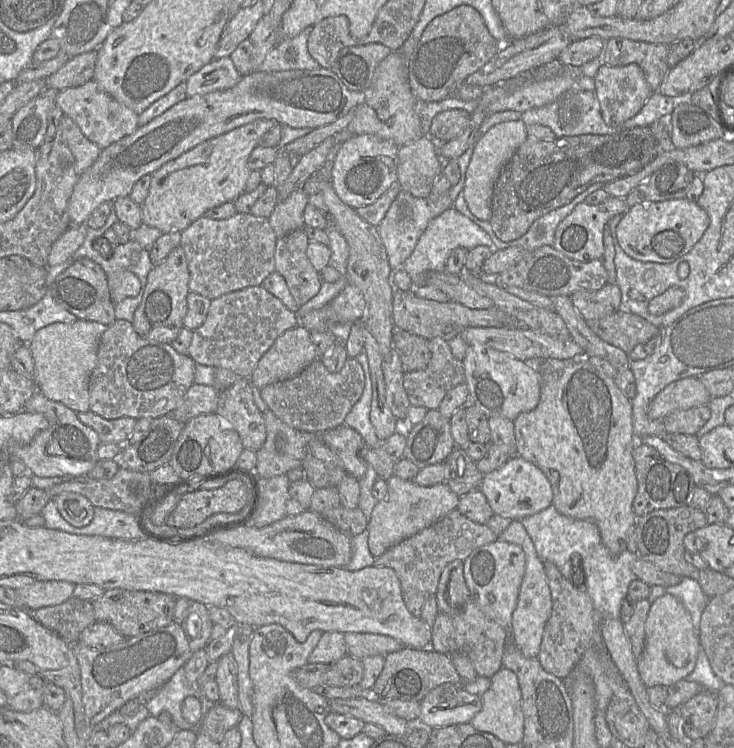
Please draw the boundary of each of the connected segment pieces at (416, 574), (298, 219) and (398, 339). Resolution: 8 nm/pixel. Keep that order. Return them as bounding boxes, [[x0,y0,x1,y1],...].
[[373,509,498,596],[269,188,309,238],[392,328,431,373]]

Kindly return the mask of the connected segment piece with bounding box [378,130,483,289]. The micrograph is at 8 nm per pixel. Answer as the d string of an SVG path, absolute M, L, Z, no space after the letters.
M477 130L474 137L474 143L470 145L459 158L457 158L460 168L460 179L455 185L452 185L450 187L449 191L446 194L442 195L437 200L431 200L429 197L415 197L412 194L401 190L394 202L392 203L391 207L389 208L386 216L378 225L378 232L380 234L383 244L385 245L388 255L390 265L390 274L388 277L388 281L392 289L396 289L393 268L400 266L408 257L410 257L420 236L425 231L430 220L440 215L449 207L453 206L458 194L463 191L466 179L466 171L474 151L475 143L482 136L483 133Z

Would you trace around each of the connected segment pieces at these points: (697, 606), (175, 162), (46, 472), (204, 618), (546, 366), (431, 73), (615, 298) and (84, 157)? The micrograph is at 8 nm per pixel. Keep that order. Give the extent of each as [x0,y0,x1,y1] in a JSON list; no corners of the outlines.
[[665,577,710,638],[141,119,276,233],[13,391,101,477],[181,601,213,653],[513,358,638,555],[408,5,503,102],[570,283,621,321],[61,116,102,176]]

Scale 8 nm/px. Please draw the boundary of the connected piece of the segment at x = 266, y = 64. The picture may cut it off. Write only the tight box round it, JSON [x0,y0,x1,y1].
[259,26,319,72]

